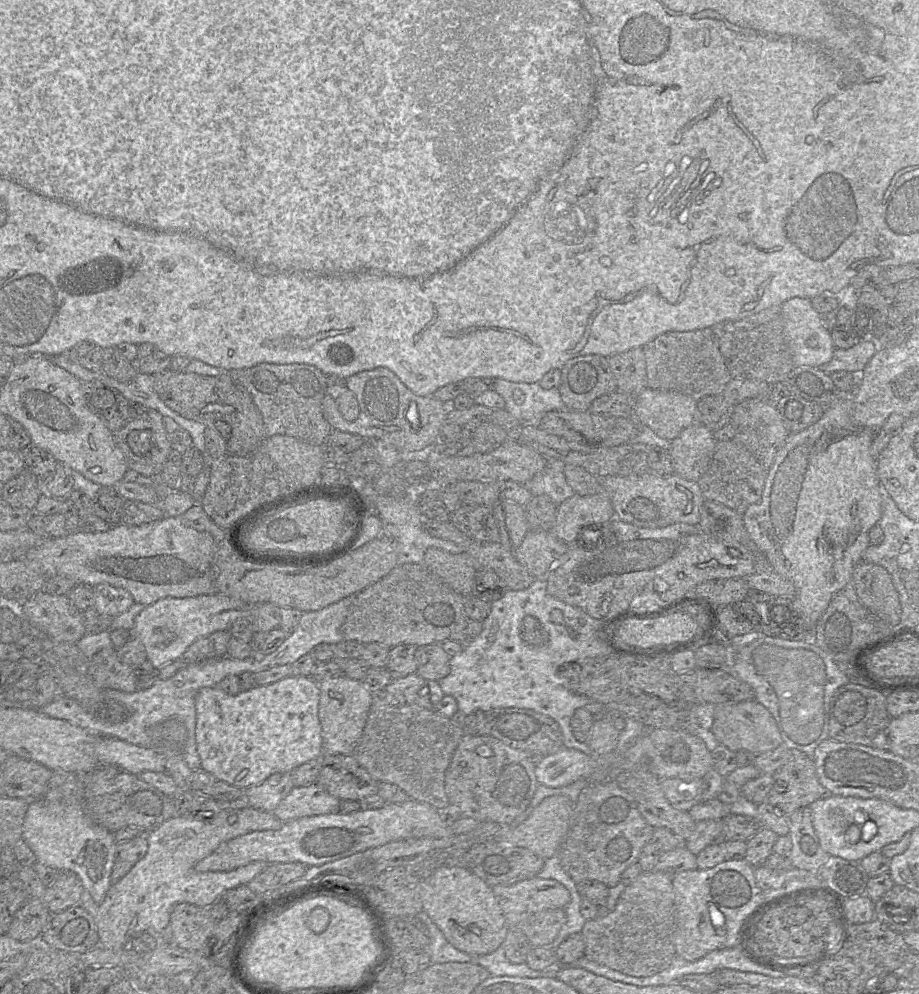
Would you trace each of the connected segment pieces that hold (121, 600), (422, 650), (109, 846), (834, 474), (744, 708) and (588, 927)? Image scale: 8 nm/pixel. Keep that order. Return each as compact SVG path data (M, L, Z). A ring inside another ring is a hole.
M98 584L94 588L94 608L101 614L116 617L127 611L134 603L125 589L110 584Z
M441 644L416 646L416 673L425 680L438 681L450 673L450 656Z
M72 781L50 788L40 798L30 800L24 819L22 839L37 857L37 862L57 870L74 872L93 900L100 904L111 886L111 873L116 861L114 833L95 824L82 807L83 787Z
M843 393L839 399L826 408L819 421L798 433L790 433L783 447L778 451L774 462L766 474L761 499L751 504L743 513L743 523L750 538L757 548L765 555L770 565L780 575L792 581L795 586L794 598L797 600L797 612L804 617L805 625L814 628L826 611L833 595L851 583L855 566L863 559L869 547L869 530L877 525L882 516L883 495L886 494L878 479L877 460L871 454L871 446L877 433L860 427L853 418L853 393Z
M756 700L714 705L716 707L710 730L712 742L718 742L733 752L746 750L755 755L774 750L783 743L775 719L767 708Z
M657 870L642 872L625 887L614 910L587 920L581 932L589 960L630 976L646 977L661 972L676 955L672 877Z

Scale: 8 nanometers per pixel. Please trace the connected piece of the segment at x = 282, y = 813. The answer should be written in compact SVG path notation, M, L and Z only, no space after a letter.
M319 783L295 786L272 811L283 822L301 817L338 812L340 800Z

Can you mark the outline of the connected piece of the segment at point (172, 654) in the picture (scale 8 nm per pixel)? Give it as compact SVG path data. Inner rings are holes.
M218 593L185 598L167 597L145 606L134 620L131 635L141 641L147 659L157 669L181 659L186 649L197 639L208 637L216 631L230 630L232 624L239 619L250 619L253 606Z

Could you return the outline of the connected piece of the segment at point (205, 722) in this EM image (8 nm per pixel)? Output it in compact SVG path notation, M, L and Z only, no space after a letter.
M289 675L268 685L228 695L218 687L201 688L195 697L196 746L201 770L232 786L246 789L264 782L274 773L292 772L305 762L321 757L323 739L318 717L319 684L306 676Z

